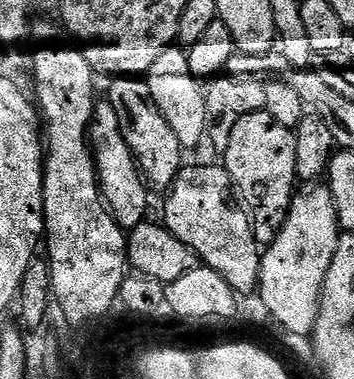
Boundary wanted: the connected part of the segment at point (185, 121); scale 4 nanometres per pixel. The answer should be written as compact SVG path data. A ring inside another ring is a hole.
M172 45L165 48L161 57L153 61L153 65L146 73L145 81L149 85L149 93L157 109L161 109L161 117L169 121L169 129L177 133L177 141L181 141L183 148L191 149L202 139L208 138L205 87L189 69L187 52L182 46Z

